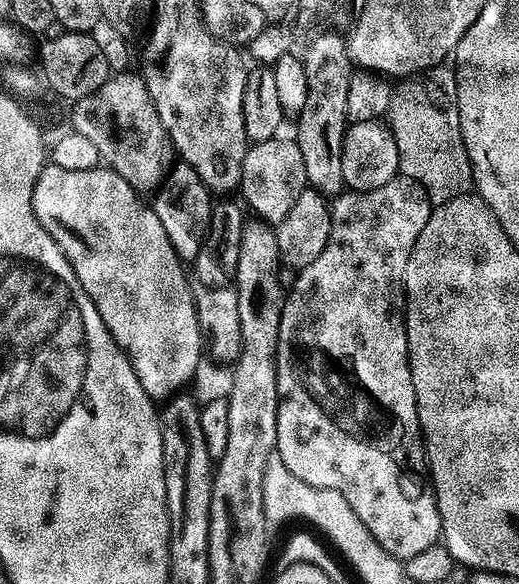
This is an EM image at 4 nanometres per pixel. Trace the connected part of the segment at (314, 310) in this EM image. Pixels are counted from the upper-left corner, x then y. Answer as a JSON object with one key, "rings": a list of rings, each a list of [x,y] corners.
{"rings":[[[398,176],[383,188],[374,190],[349,190],[332,199],[331,236],[327,236],[327,248],[319,252],[319,260],[311,260],[311,264],[300,267],[296,271],[297,279],[293,287],[288,287],[283,312],[279,320],[279,342],[277,344],[277,449],[276,457],[285,465],[287,472],[303,484],[311,484],[315,488],[327,488],[339,492],[355,516],[367,524],[367,532],[383,544],[383,548],[391,556],[407,559],[419,556],[419,552],[427,552],[427,548],[438,545],[441,538],[441,517],[437,507],[437,497],[433,494],[433,483],[427,473],[425,457],[425,439],[421,436],[419,412],[415,400],[415,384],[411,380],[409,367],[409,349],[407,348],[407,332],[405,331],[405,273],[407,259],[411,257],[411,248],[415,248],[415,240],[419,240],[419,232],[423,232],[423,224],[427,224],[431,213],[431,203],[425,189],[415,180]]]}

